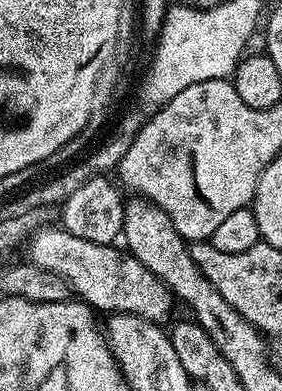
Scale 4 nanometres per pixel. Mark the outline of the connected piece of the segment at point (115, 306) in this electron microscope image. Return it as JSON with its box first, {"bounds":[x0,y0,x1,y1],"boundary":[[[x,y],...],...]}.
{"bounds":[26,224,172,324],"boundary":[[[48,224],[30,237],[26,248],[26,257],[32,266],[57,272],[57,276],[65,279],[72,291],[96,312],[136,314],[156,324],[166,323],[171,314],[172,290],[156,274],[149,272],[141,260],[122,249],[115,250],[114,245],[93,244],[93,240],[81,240],[81,236],[73,236],[73,232]]]}

